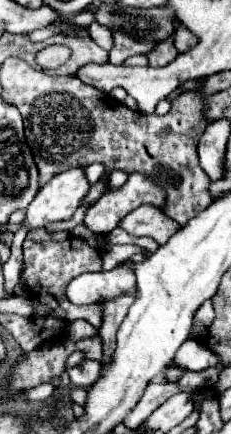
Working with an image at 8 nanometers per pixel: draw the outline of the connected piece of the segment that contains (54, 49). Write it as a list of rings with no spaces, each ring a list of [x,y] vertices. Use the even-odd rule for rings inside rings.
[[[51,45],[51,47],[45,47],[39,55],[37,55],[37,63],[43,67],[43,69],[57,69],[59,65],[65,63],[65,59],[69,59],[69,49],[65,45]]]

